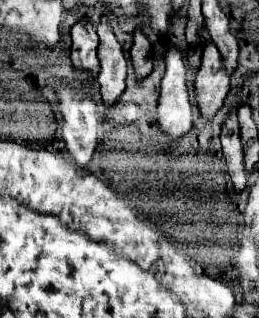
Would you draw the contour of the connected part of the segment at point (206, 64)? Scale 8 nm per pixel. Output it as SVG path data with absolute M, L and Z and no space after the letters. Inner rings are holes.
M208 38L202 54L202 64L196 72L196 102L204 118L212 118L216 114L228 90L230 90L230 74L224 68L222 54Z

